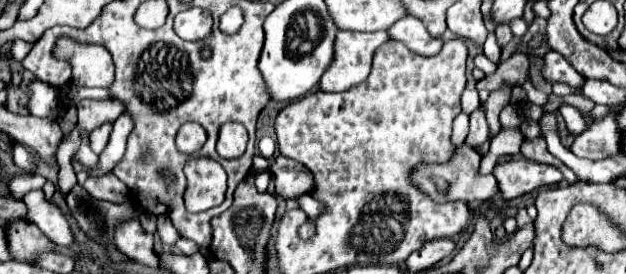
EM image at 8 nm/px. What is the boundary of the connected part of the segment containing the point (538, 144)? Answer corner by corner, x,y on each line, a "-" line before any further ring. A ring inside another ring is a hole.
537,138
534,140
525,139
521,145
520,151
527,159
554,165
562,172
564,178
570,184
577,182
575,173
547,150
547,143
544,138

